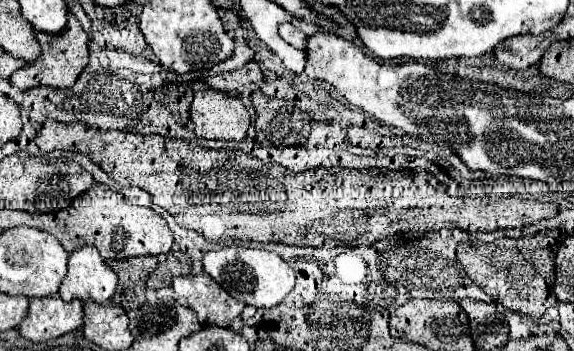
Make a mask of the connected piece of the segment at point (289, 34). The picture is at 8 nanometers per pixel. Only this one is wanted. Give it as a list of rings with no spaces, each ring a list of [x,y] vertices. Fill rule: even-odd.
[[[290,22],[280,24],[280,36],[282,36],[288,44],[292,44],[294,48],[306,50],[306,36],[304,36],[296,26],[292,26]]]

